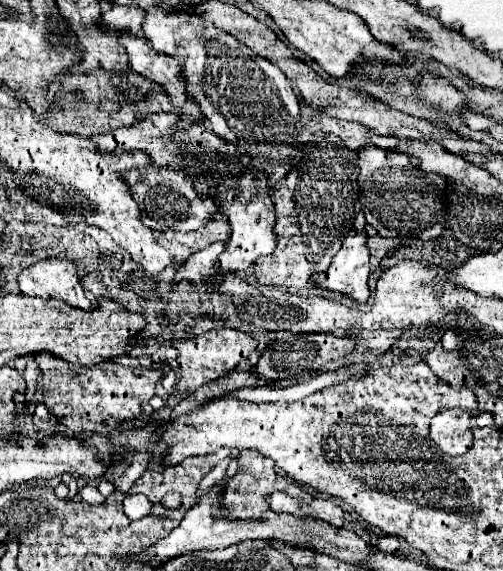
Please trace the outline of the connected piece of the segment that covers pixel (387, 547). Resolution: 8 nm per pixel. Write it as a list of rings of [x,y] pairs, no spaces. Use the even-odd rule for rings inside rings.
[[[390,535],[381,537],[378,541],[378,549],[385,555],[395,554],[399,549],[399,540]]]

